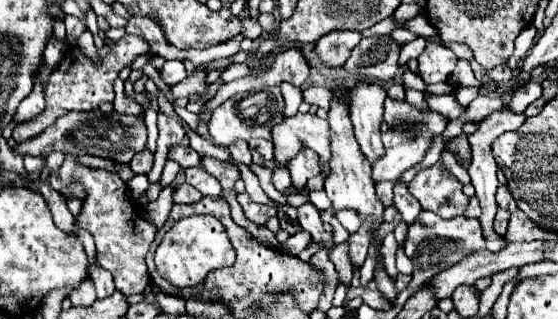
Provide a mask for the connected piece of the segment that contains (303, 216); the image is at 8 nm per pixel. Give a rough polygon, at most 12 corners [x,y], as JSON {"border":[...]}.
{"border":[[311,202],[297,208],[297,220],[313,242],[333,246],[323,230],[319,210]]}

